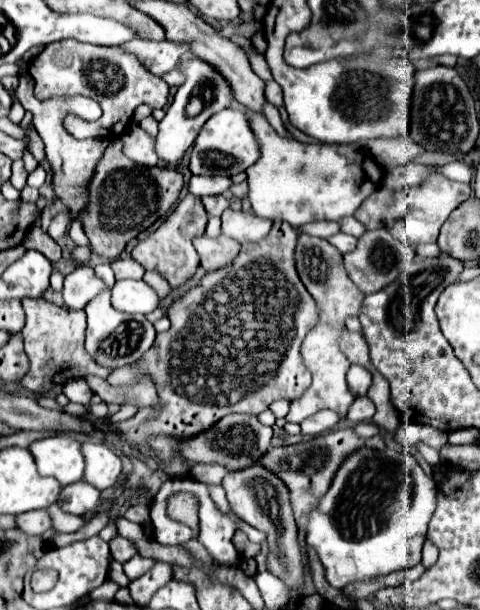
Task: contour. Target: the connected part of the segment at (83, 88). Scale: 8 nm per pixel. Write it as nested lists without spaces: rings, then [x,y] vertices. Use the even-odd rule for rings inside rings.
[[[62,39],[50,43],[36,59],[32,59],[28,73],[34,79],[36,99],[48,99],[52,95],[84,95],[92,97],[102,107],[102,117],[98,121],[66,119],[64,127],[76,139],[88,137],[118,137],[126,131],[134,109],[140,103],[148,103],[154,109],[162,109],[168,101],[168,85],[144,69],[136,55],[126,53],[122,45],[116,47],[96,47],[80,43],[76,39]]]

